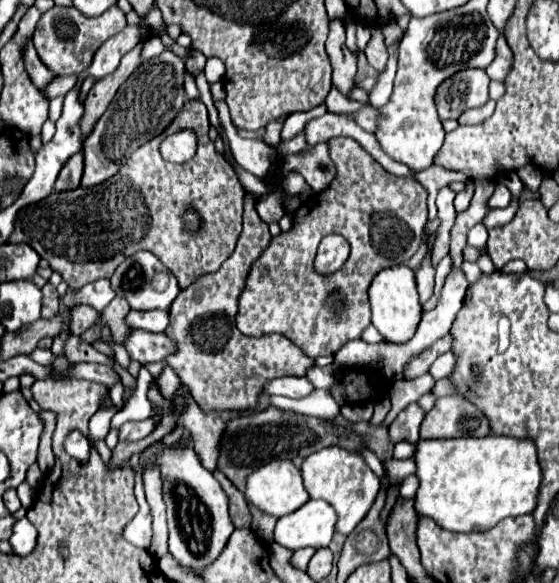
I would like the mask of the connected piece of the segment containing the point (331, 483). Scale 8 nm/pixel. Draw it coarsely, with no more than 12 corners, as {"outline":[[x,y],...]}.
{"outline":[[324,447],[304,459],[310,499],[350,535],[370,511],[380,479],[358,453]]}

